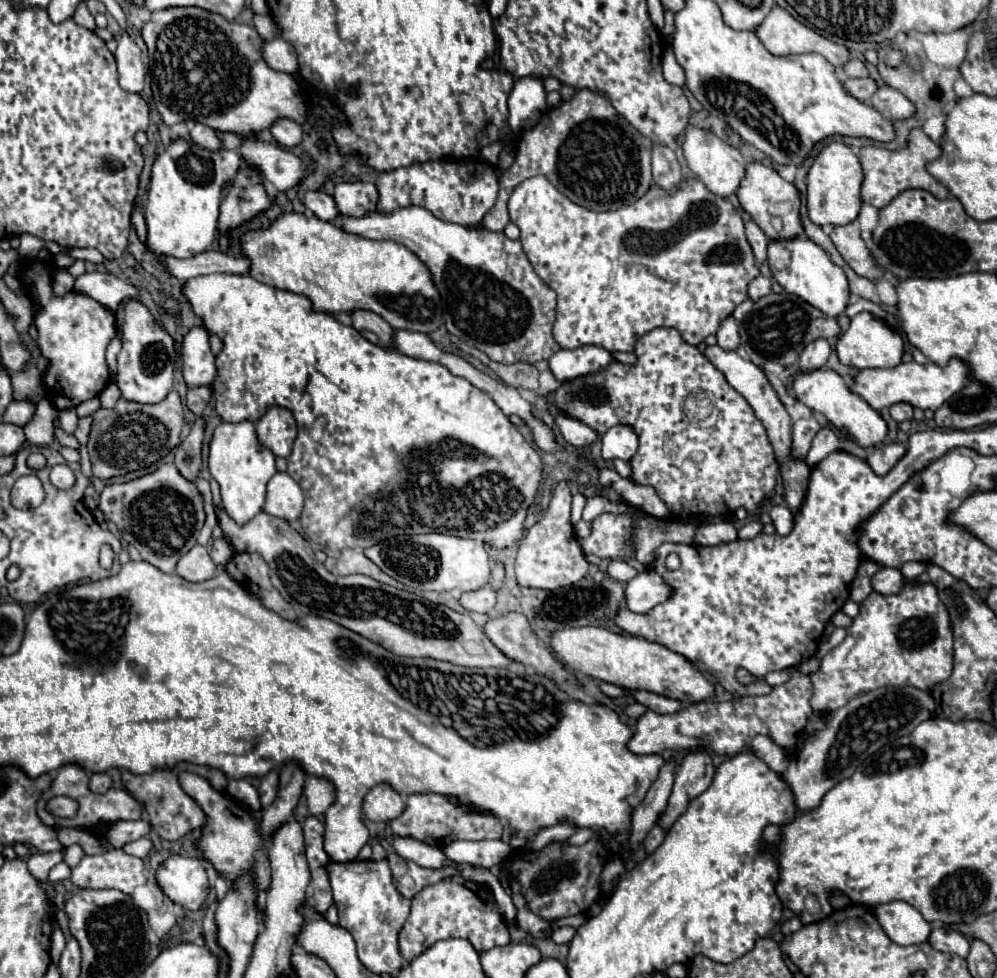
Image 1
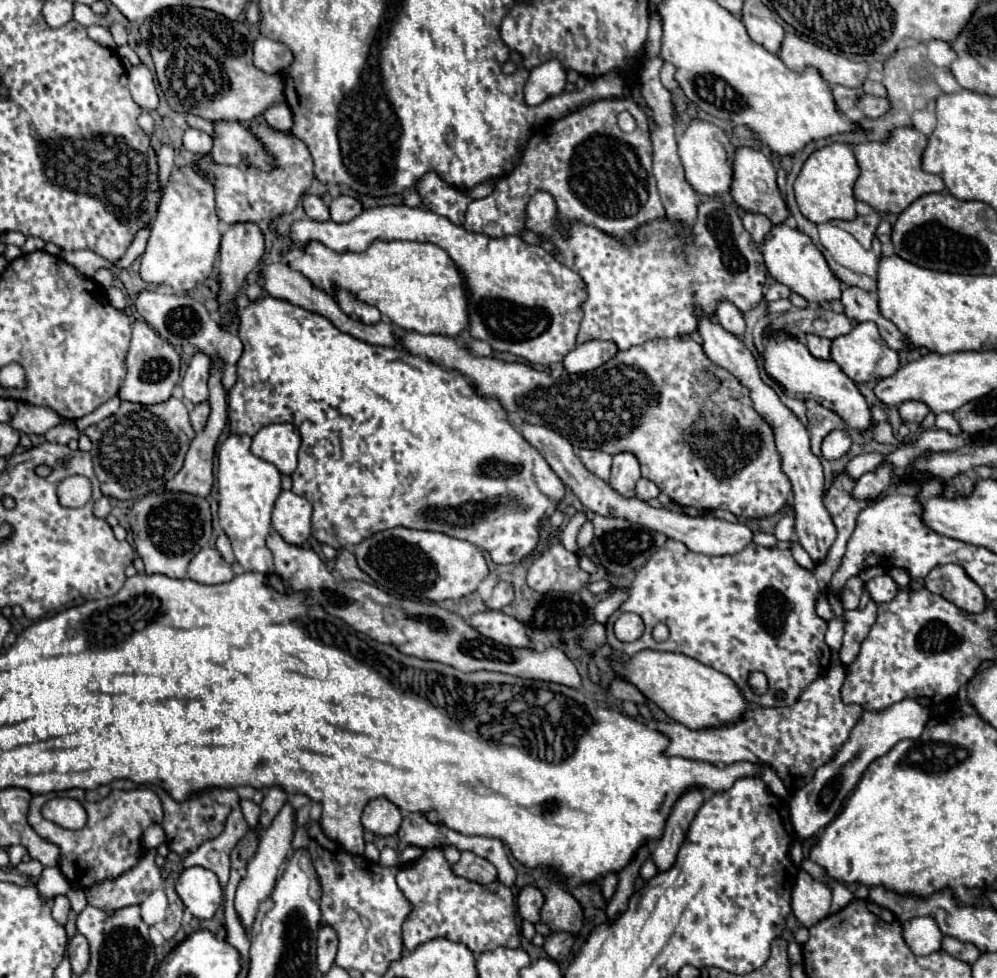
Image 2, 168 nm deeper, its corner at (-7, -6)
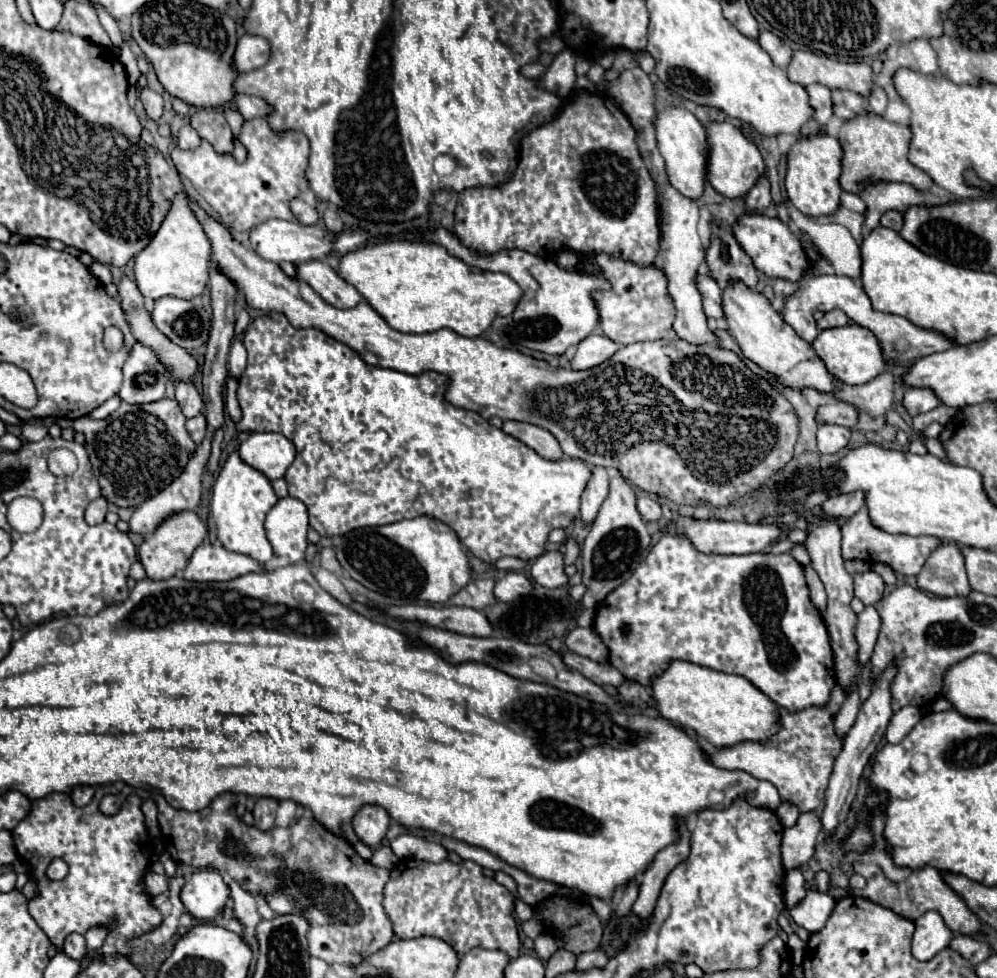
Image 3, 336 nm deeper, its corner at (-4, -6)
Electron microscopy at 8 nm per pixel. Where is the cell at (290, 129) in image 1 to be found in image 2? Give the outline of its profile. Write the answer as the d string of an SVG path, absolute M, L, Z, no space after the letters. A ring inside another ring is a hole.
M271 104L265 112L263 112L263 118L265 122L271 126L271 128L277 128L277 130L283 130L283 132L289 132L291 126L293 126L293 116L291 116L291 110L287 104Z

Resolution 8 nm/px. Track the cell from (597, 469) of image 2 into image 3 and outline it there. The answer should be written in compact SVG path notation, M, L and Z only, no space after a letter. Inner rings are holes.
M594 466L592 468L592 476L582 492L582 508L580 508L580 516L584 520L584 524L590 524L594 520L594 516L600 510L600 504L604 502L604 498L608 496L608 470L602 466Z

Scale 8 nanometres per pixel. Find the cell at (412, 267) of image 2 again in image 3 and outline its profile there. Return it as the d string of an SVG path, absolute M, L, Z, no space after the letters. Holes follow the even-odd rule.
M380 242L372 246L362 246L354 252L348 252L340 258L338 274L352 284L364 300L392 326L400 332L436 332L438 328L450 328L460 336L480 336L494 316L506 316L514 310L516 302L522 296L520 286L506 274L486 272L476 266L468 266L462 260L450 256L440 244L424 242Z

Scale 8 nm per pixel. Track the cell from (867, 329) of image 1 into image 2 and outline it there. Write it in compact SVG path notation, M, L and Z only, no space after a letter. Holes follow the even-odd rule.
M861 322L855 324L853 330L845 336L833 338L831 344L831 358L841 366L841 370L853 380L853 382L877 382L883 378L893 376L893 372L899 370L899 354L893 352L877 334L877 326L873 322Z

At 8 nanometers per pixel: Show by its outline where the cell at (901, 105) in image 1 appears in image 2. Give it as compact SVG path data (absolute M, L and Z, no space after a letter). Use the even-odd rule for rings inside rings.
M861 94L861 100L857 100L857 108L867 116L867 118L879 118L887 112L889 100L887 98L877 98L877 96L867 96Z

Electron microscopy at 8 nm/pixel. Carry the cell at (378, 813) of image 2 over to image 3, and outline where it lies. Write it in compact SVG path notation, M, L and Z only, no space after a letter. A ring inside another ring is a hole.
M366 804L358 810L358 814L352 820L352 828L356 832L356 836L370 848L378 846L382 842L382 838L388 832L390 826L390 814L376 804Z

